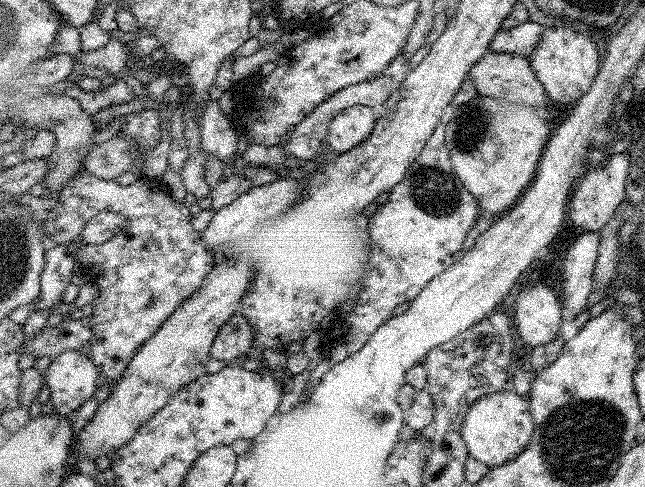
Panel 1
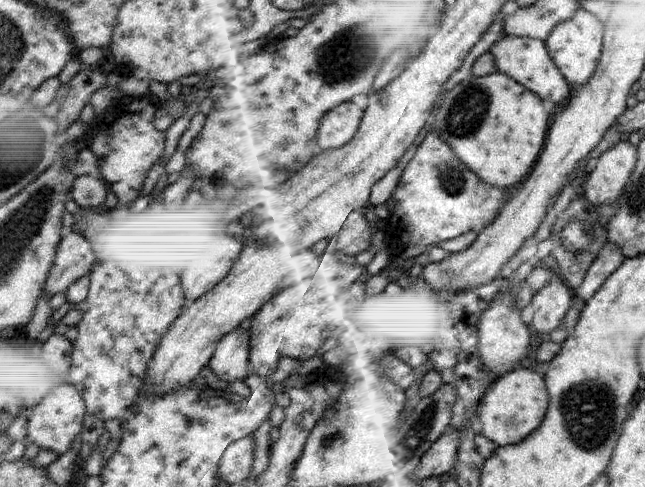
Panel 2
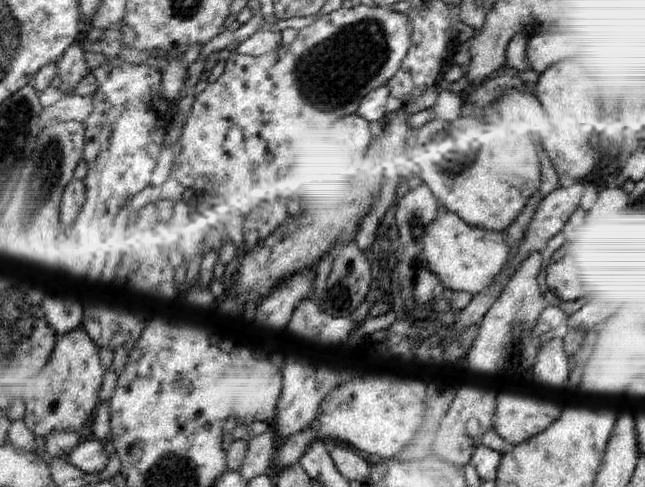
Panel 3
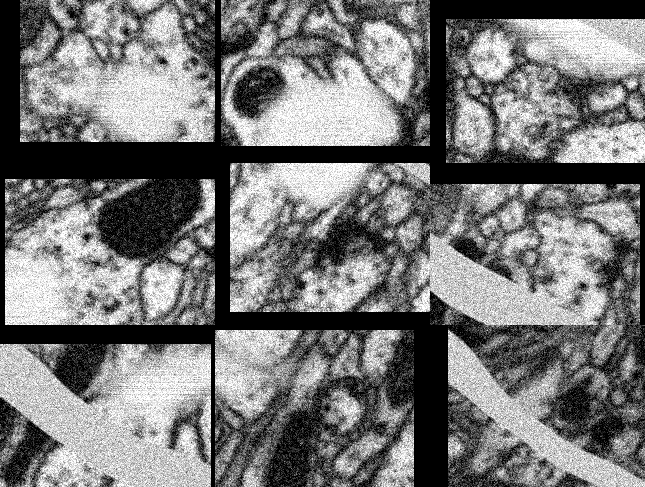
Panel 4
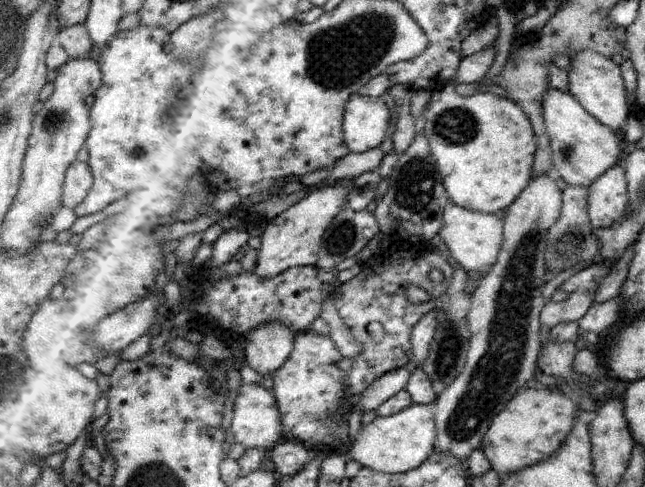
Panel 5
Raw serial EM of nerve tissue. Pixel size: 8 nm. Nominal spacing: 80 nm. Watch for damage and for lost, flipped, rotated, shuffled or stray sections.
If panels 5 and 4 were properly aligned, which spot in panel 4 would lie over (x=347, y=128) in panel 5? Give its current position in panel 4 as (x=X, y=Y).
(x=145, y=293)

